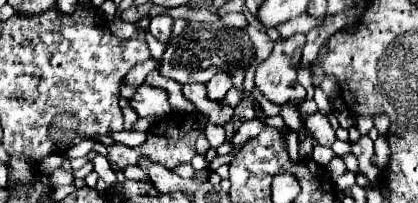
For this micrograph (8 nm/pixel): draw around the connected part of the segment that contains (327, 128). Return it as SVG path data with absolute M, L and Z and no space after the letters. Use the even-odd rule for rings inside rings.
M315 112L315 114L311 114L311 116L305 116L305 118L303 118L303 124L307 124L309 134L311 134L321 146L331 146L331 144L337 140L333 126L329 124L327 116L323 116L321 112Z

